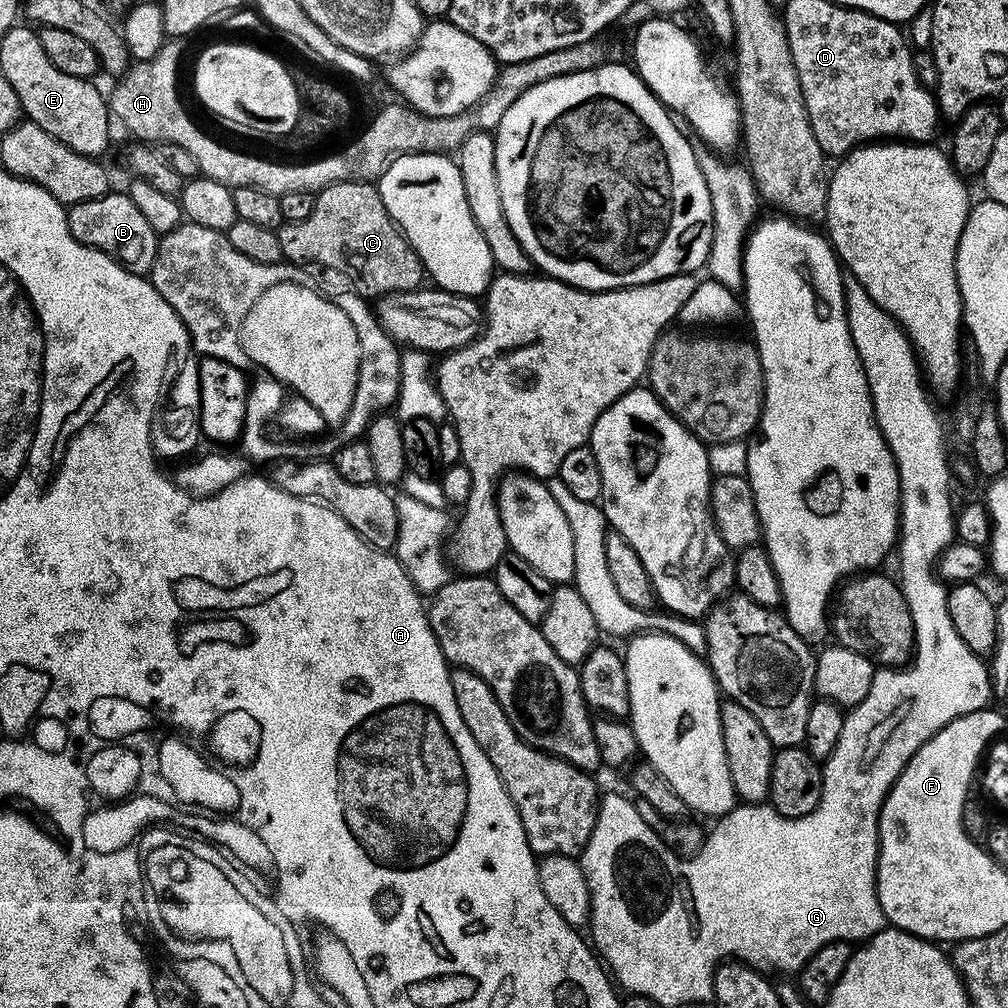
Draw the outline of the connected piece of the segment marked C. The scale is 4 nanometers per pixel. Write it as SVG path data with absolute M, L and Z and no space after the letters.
M339 180L337 184L320 189L315 198L314 210L310 210L310 215L302 218L302 222L285 222L275 229L287 263L321 264L332 272L341 272L358 295L365 298L414 292L425 283L424 264L390 218L375 183Z

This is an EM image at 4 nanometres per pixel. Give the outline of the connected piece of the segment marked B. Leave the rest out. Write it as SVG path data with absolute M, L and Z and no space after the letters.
M109 190L105 196L90 198L86 202L67 205L70 234L78 242L99 252L105 252L135 276L147 277L154 266L158 237L150 230L150 222L134 206L134 202L123 191Z

